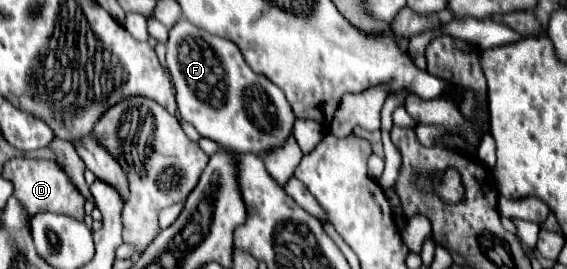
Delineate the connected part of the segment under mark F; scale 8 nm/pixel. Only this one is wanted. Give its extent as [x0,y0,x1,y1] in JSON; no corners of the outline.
[166,17,294,155]

